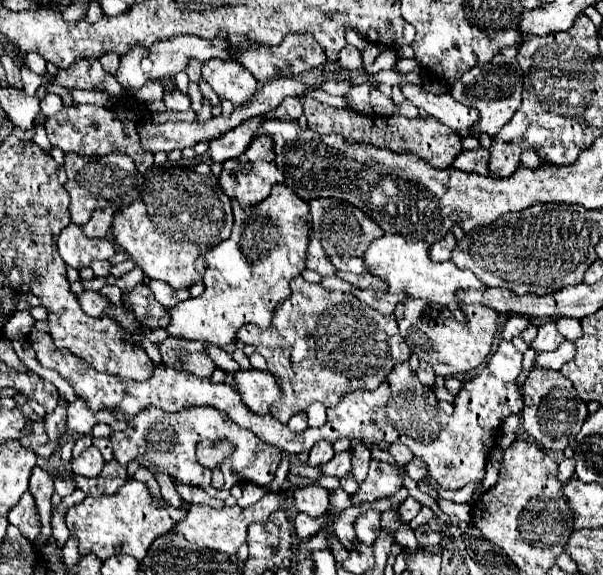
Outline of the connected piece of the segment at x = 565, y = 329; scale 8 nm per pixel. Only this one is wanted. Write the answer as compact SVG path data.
M561 317L557 319L557 329L565 335L565 339L575 341L579 337L583 337L583 327L579 321L573 321L571 317Z

